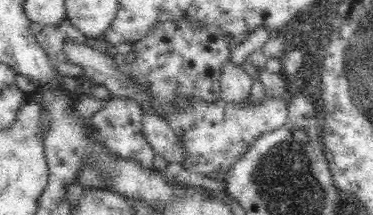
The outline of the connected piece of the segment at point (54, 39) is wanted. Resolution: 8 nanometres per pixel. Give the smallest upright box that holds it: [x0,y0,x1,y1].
[35,19,89,77]

